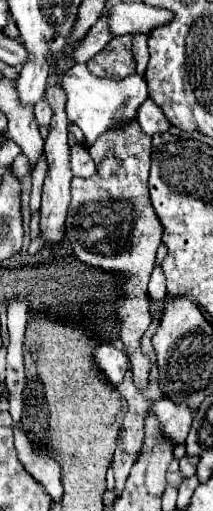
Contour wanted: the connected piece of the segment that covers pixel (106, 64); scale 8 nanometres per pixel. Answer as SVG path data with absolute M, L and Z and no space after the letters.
M130 36L112 38L104 50L88 60L88 70L98 78L124 80L136 72L130 52Z

